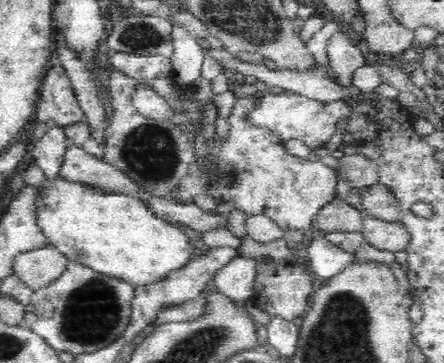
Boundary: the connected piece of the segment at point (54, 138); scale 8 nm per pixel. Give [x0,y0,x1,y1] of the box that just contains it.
[32,125,68,180]

